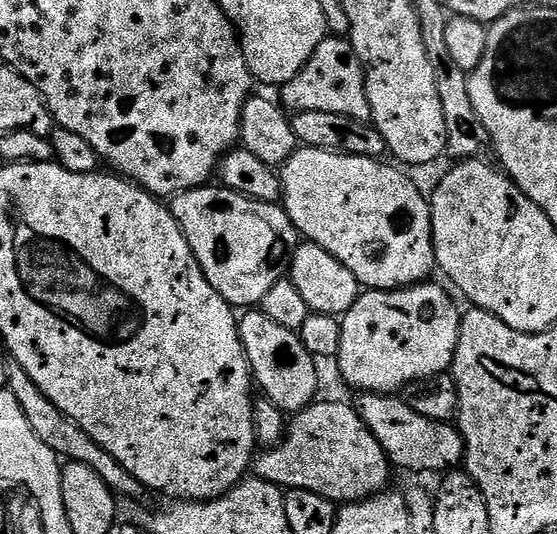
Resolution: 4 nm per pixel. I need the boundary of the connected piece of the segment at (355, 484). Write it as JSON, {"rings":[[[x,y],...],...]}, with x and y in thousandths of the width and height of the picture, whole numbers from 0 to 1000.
{"rings":[[[569,749],[560,758],[549,762],[522,785],[521,796],[515,800],[510,826],[494,839],[481,839],[472,845],[474,852],[461,856],[456,865],[458,893],[474,895],[481,903],[494,903],[504,914],[517,918],[555,918],[580,933],[591,933],[596,940],[605,944],[630,944],[636,940],[648,940],[654,933],[666,933],[670,925],[680,925],[691,916],[689,910],[697,903],[697,880],[700,882],[700,867],[697,863],[697,848],[686,839],[686,831],[679,831],[679,824],[657,801],[657,794],[648,787],[637,758],[623,760],[618,753],[580,753]]]}

